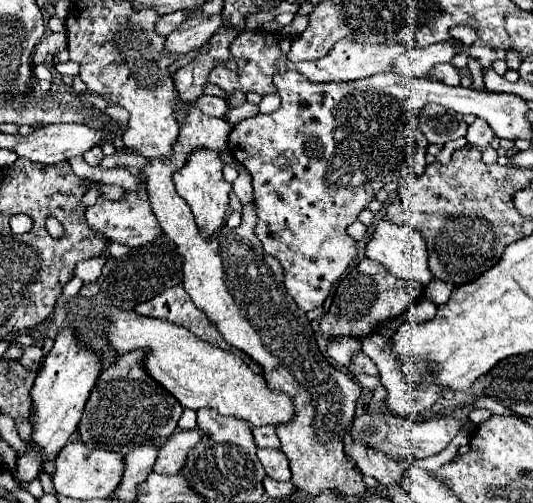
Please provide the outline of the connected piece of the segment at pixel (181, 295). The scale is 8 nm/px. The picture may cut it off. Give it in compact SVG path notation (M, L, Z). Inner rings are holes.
M182 285L170 287L164 293L156 295L154 299L150 299L146 303L140 303L134 311L140 313L140 315L146 315L146 317L158 317L158 319L168 319L168 321L174 321L174 323L182 323L188 331L192 331L202 341L218 345L220 349L230 351L234 355L242 355L238 349L230 347L222 339L218 329L208 321L208 317L198 307L194 307L192 299L186 295Z

